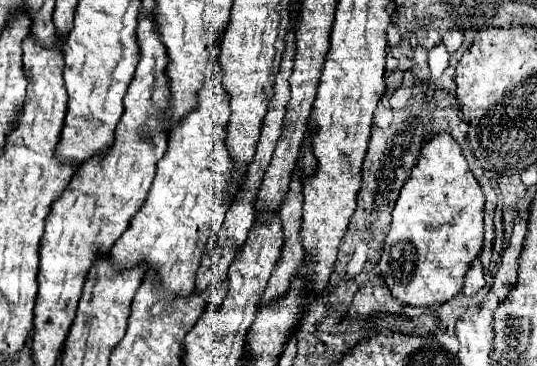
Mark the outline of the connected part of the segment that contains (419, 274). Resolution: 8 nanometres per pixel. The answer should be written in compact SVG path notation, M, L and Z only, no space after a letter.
M438 134L432 140L428 140L420 150L418 164L412 168L410 178L400 190L400 196L392 212L392 224L378 262L378 272L396 300L412 308L434 308L442 306L444 302L452 300L456 294L462 292L464 276L470 270L472 260L480 256L484 246L482 208L482 188L468 170L468 162L462 156L458 142L448 134Z

